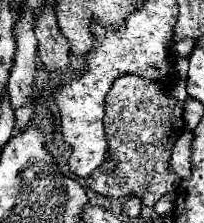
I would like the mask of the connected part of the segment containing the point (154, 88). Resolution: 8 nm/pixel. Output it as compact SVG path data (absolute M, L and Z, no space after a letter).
M124 75L114 81L106 95L104 107L104 131L108 141L108 153L116 161L116 167L108 173L104 167L92 171L86 179L88 187L104 197L136 195L144 205L154 205L162 195L178 189L182 181L170 165L172 147L184 131L180 101L160 81L146 77Z

